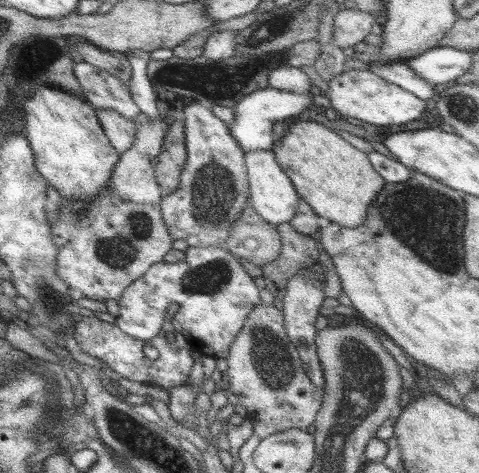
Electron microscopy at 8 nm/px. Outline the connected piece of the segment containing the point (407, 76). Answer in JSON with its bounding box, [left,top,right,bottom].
[370,62,437,100]

